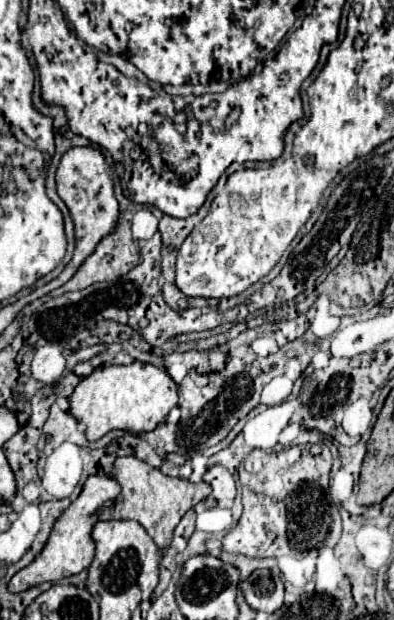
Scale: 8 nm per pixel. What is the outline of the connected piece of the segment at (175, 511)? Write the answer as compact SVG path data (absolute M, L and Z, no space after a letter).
M129 455L129 457L117 457L114 462L112 476L119 481L121 493L119 493L119 503L121 503L121 519L135 519L139 521L147 533L153 537L159 549L169 547L173 539L173 529L181 521L181 517L199 501L203 501L211 493L211 485L201 481L201 483L191 483L187 479L179 477L169 477L163 475L159 469L149 467L145 461Z

